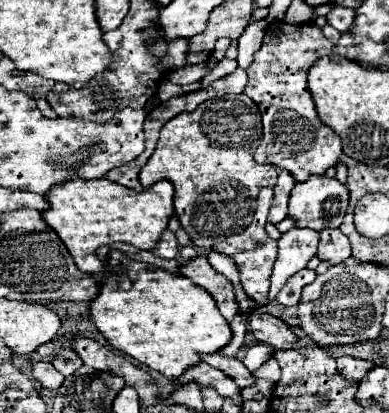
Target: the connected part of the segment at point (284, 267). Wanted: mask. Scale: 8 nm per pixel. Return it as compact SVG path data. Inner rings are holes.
M292 228L278 240L278 260L272 270L272 290L268 300L274 300L280 286L298 270L306 268L306 262L316 254L320 234L308 228Z

